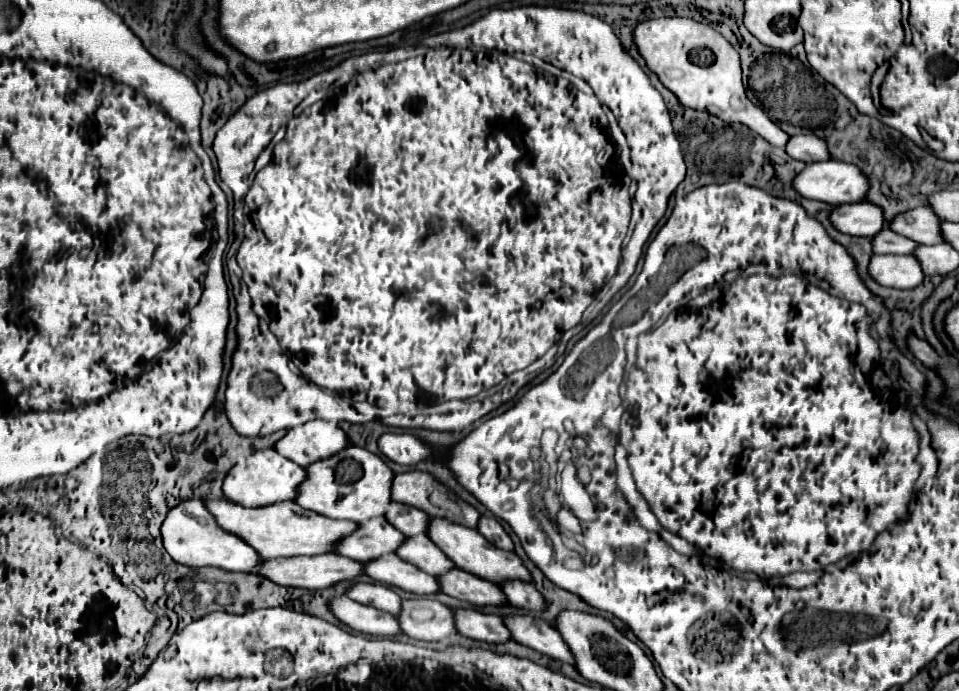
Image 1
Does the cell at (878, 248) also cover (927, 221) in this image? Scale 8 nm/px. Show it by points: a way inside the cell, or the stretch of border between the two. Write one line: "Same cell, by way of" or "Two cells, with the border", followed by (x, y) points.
Two cells, with the border (885, 226), (889, 230), (905, 236), (905, 238), (911, 239), (920, 245)

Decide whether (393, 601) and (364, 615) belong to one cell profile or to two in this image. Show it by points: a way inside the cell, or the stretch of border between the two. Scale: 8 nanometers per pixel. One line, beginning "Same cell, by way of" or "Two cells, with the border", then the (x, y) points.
Two cells, with the border (344, 595), (348, 596), (352, 601), (359, 602), (359, 604), (372, 606), (373, 608), (378, 608), (383, 612), (388, 612), (389, 614), (396, 615)

